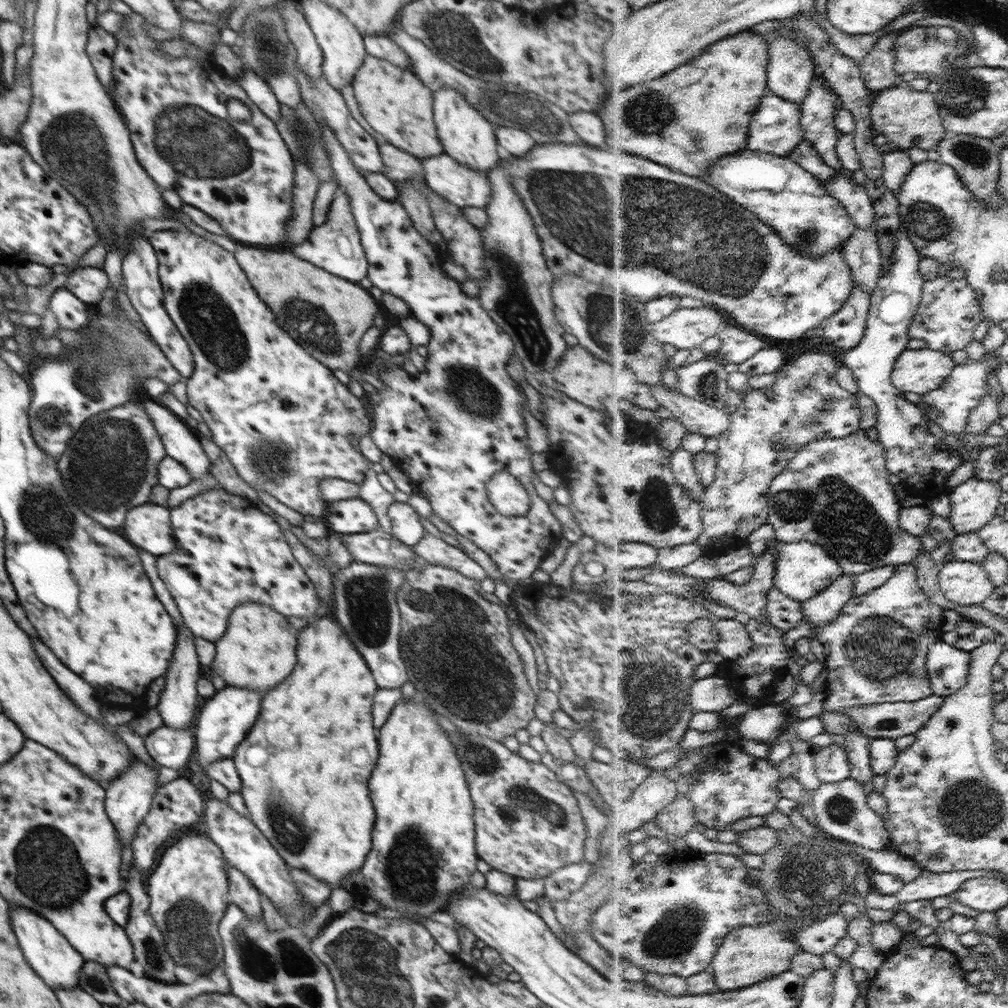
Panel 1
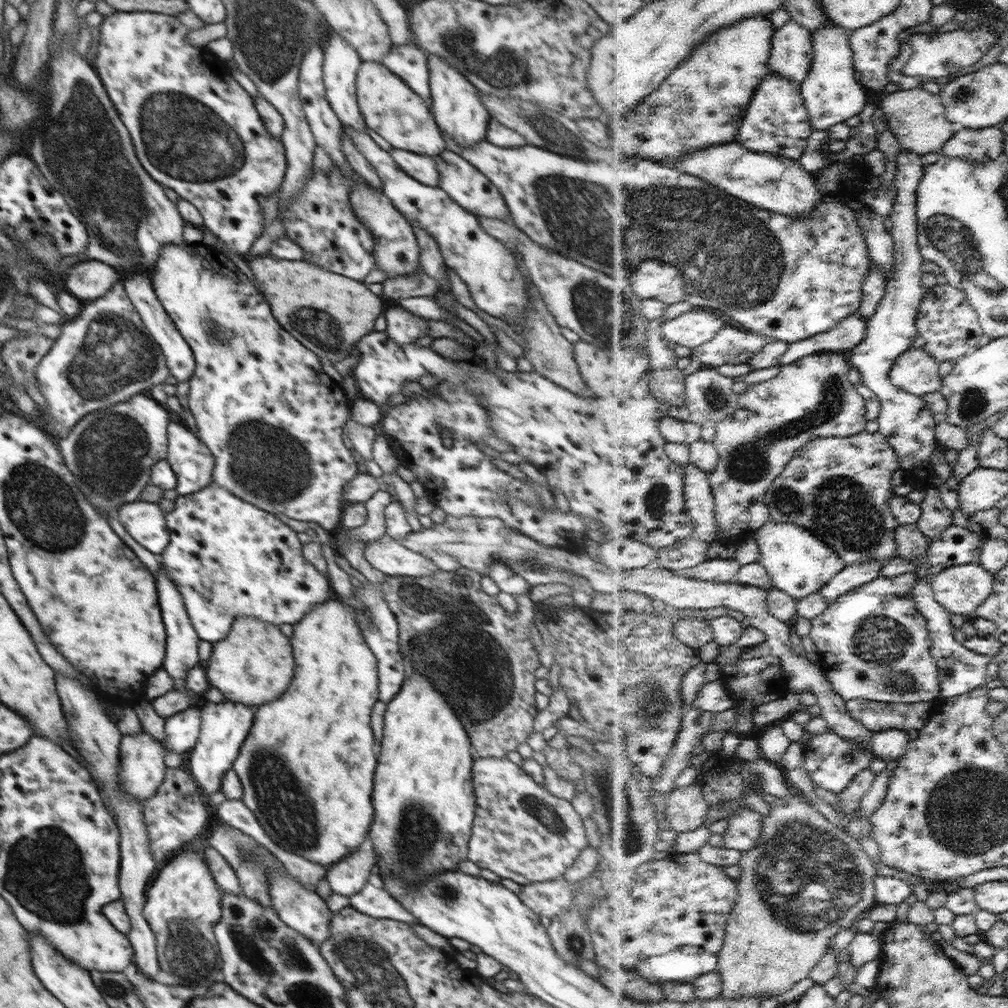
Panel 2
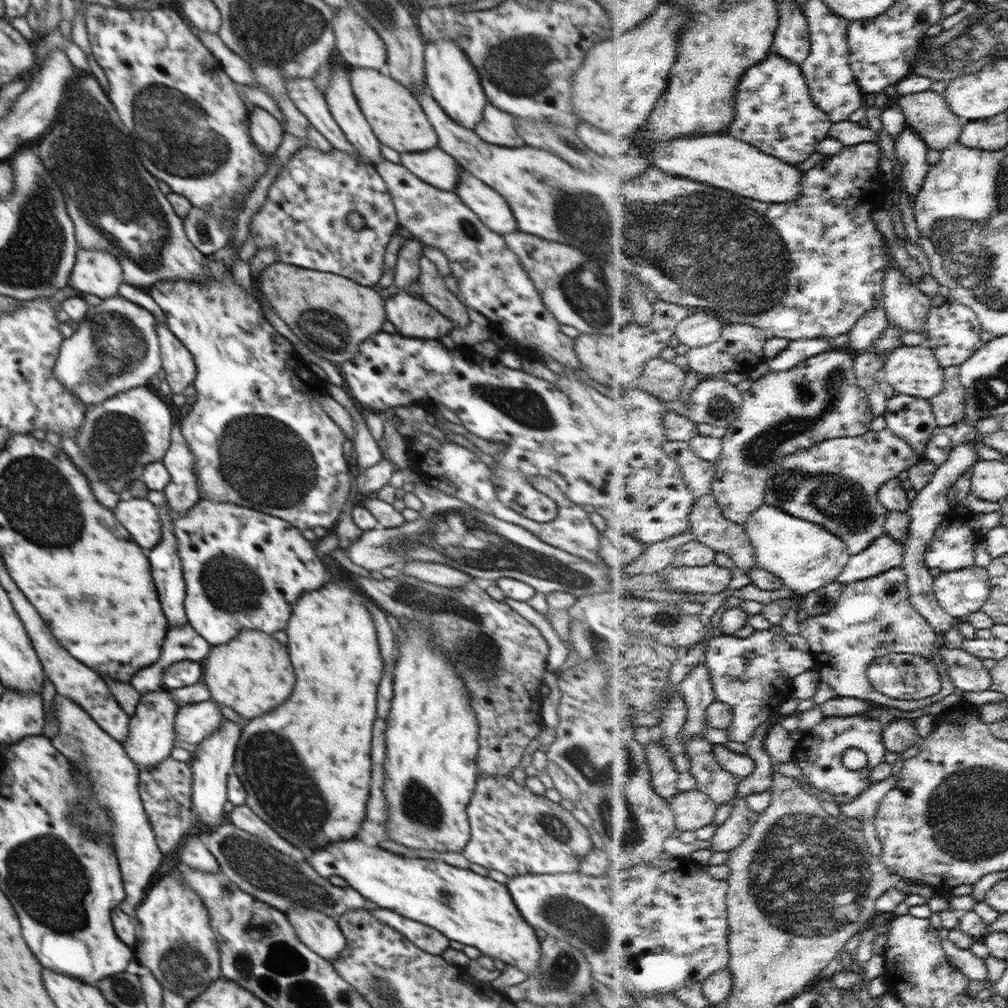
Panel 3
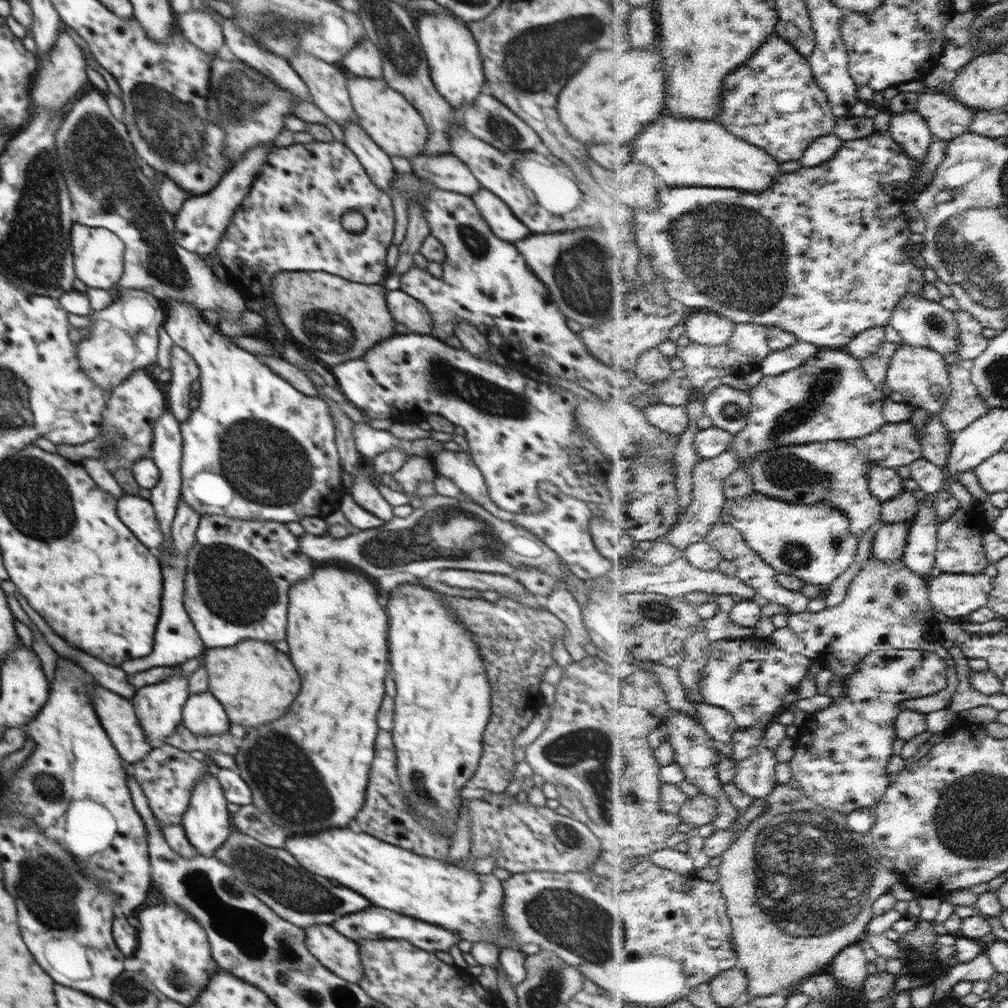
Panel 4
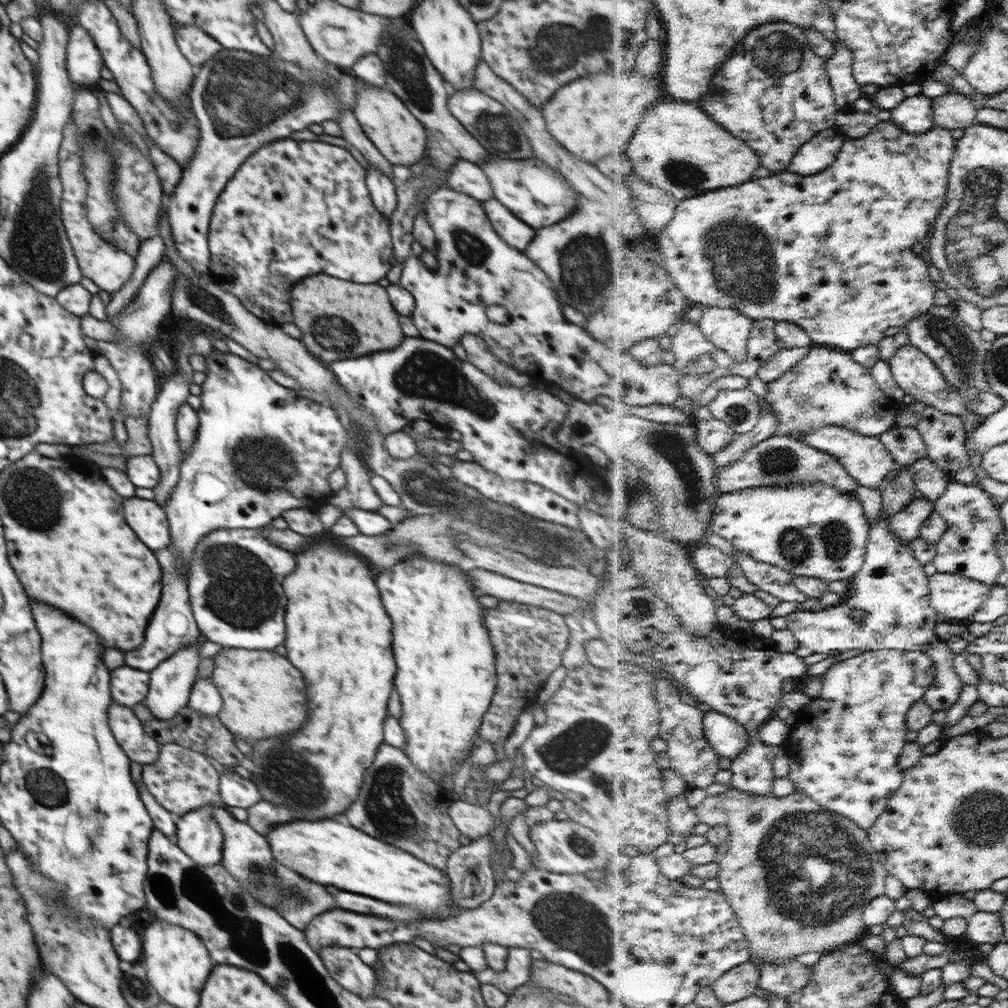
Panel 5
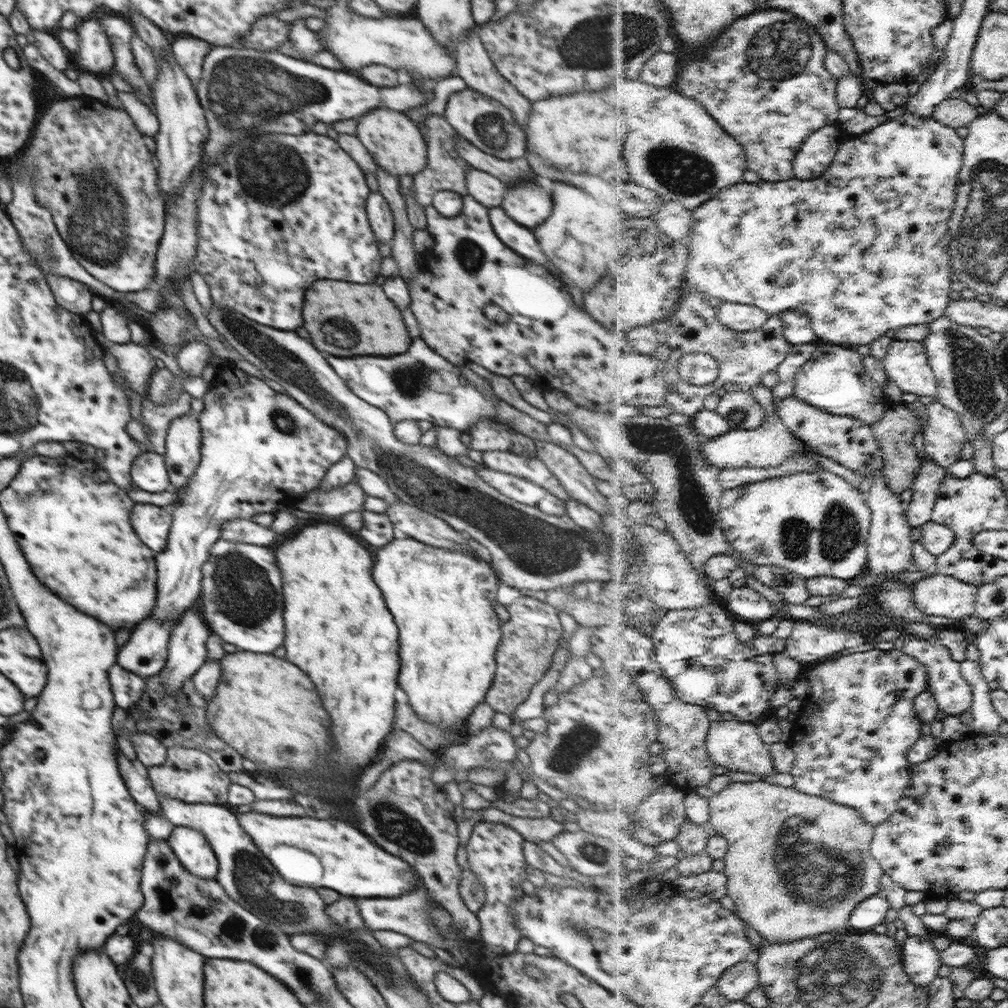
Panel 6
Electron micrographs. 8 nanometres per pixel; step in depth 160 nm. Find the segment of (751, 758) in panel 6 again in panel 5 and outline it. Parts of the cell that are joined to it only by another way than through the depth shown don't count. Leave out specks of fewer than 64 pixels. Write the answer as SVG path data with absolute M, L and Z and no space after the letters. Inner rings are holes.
M713 709L706 715L705 730L720 756L732 761L742 756L741 754L752 744L750 731L744 724Z

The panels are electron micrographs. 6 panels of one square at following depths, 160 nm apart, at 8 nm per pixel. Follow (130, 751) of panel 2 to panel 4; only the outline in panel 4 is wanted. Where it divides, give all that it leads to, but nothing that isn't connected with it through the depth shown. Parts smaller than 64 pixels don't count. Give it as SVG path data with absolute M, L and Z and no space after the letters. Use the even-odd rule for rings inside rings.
M173 674L158 684L152 684L136 691L136 695L130 701L134 706L136 717L140 721L140 727L146 735L147 742L150 742L152 748L165 744L164 740L170 737L182 721L182 710L184 704L188 701L190 692L188 692L188 676Z

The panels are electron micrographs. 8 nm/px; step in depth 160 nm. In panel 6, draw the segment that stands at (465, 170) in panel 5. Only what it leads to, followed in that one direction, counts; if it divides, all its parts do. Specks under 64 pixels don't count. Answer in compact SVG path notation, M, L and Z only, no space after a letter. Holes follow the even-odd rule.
M472 167L466 175L467 194L473 196L480 204L490 207L500 207L507 185L495 176Z

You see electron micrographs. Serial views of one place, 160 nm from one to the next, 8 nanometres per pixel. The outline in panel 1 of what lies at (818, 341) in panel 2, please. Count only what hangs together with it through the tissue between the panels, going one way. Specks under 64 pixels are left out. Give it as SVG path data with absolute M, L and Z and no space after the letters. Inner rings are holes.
M855 286L852 298L828 320L828 325L824 327L820 336L846 353L852 351L865 339L872 303L873 294Z

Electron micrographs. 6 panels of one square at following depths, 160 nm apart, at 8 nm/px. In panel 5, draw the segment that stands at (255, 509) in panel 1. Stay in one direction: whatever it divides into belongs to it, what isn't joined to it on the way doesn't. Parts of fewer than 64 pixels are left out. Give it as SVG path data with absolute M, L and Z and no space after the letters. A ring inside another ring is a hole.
M218 529L202 537L189 566L187 589L203 640L230 649L270 651L280 646L286 610L281 584L296 568L294 554L263 537L260 529Z

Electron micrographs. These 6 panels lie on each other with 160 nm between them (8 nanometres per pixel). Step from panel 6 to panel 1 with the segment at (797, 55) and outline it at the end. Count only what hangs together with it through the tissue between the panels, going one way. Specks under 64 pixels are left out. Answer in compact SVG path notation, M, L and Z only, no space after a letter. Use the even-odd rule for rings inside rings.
M770 90L755 114L751 124L749 148L756 153L772 153L782 157L790 157L804 141L807 140L807 131L803 127L803 105L782 98Z

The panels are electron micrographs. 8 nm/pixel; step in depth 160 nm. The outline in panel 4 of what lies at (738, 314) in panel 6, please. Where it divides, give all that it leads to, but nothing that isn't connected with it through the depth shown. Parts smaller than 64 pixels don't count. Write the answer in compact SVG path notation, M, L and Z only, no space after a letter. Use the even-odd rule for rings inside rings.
M699 312L689 315L685 322L686 333L693 344L723 348L733 338L734 322L723 313Z

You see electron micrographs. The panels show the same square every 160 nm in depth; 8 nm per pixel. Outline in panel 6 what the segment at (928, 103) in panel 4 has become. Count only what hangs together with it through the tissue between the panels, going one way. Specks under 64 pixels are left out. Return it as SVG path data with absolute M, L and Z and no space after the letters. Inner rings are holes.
M960 95L951 96L937 109L935 117L942 123L956 128L969 127L972 122L978 120L983 109L963 100Z

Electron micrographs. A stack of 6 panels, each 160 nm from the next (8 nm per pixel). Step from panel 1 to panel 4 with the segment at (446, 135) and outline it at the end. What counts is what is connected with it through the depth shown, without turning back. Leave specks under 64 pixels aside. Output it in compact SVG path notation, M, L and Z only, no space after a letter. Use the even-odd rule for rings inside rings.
M426 12L418 19L416 28L433 85L450 103L450 106L460 113L461 108L470 106L480 93L487 90L485 71L477 41L464 21L446 13Z

